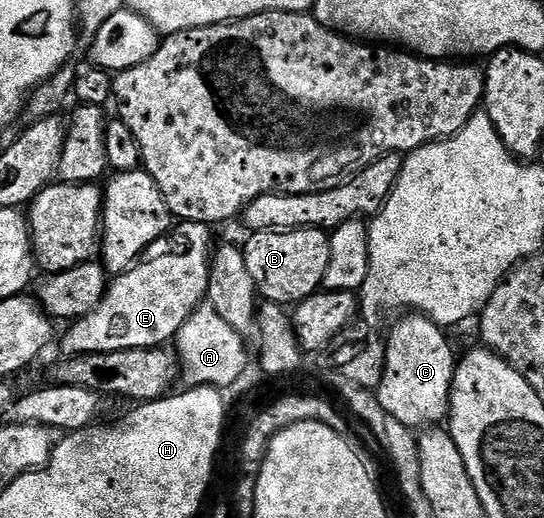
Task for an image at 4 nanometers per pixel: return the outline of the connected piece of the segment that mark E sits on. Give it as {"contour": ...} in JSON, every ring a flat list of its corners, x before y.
{"contour":[[183,222,181,227,186,234,182,251,154,255,151,259,143,258,135,262,129,271,113,276,109,280,106,296,94,311,67,326,70,328,62,339,67,356,160,347,177,336,184,321,188,321,188,317,192,317,194,310,203,306,206,299,212,254,211,228,207,224]]}

